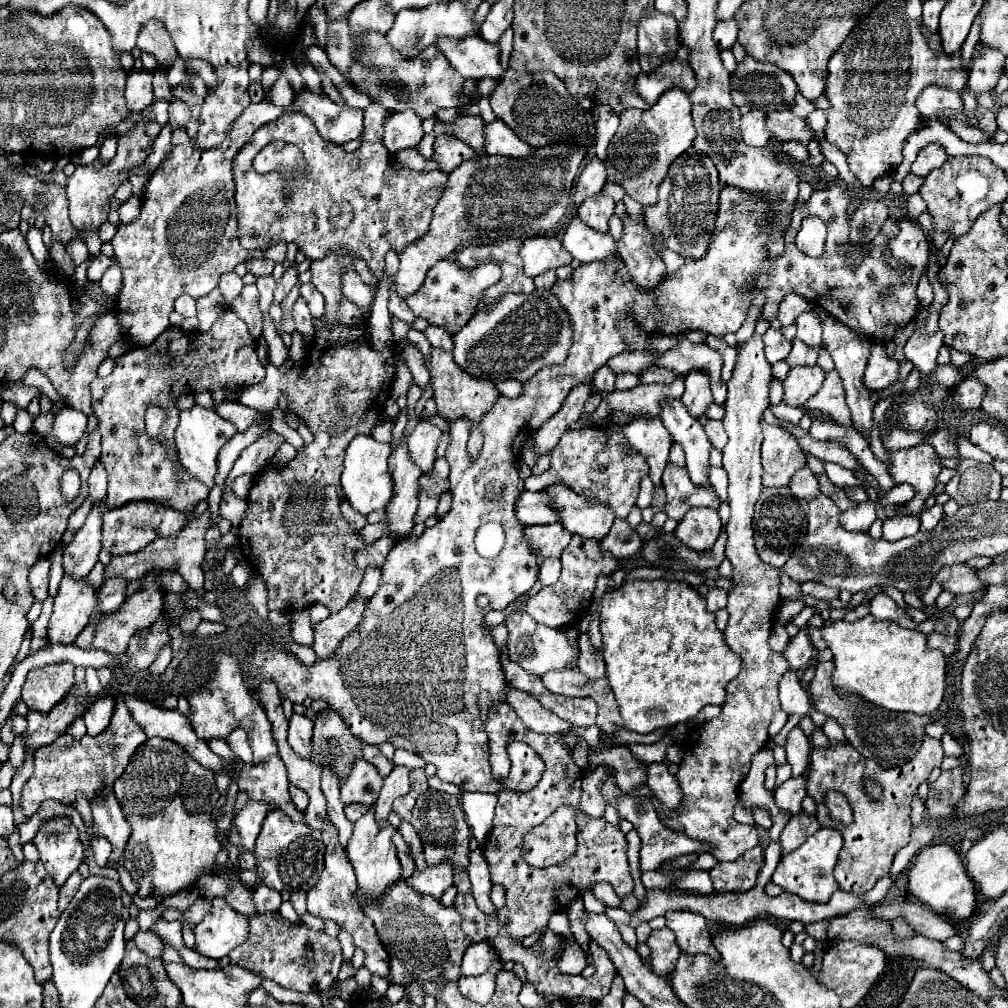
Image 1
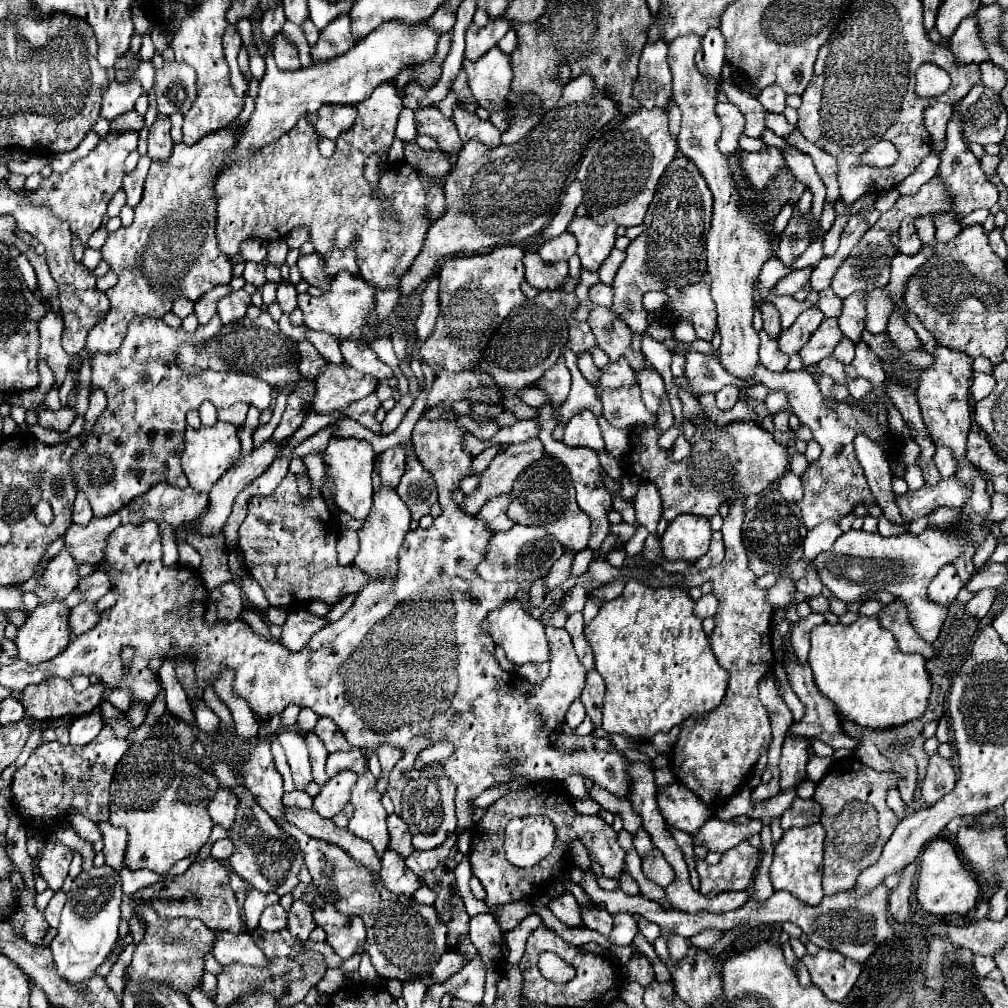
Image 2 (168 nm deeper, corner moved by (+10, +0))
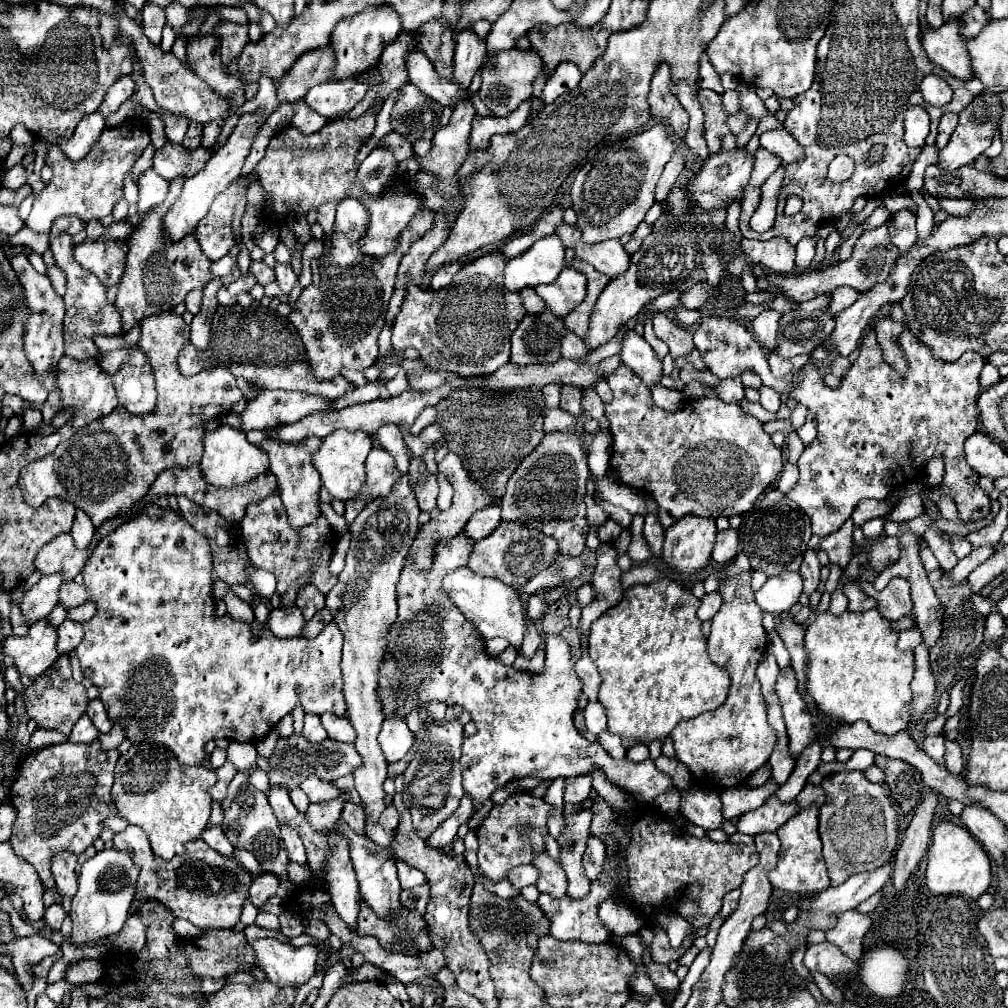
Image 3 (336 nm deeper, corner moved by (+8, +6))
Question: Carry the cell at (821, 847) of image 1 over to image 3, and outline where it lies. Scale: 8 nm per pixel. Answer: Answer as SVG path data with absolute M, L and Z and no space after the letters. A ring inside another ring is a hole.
M812 805L798 811L778 829L778 837L782 843L780 859L778 865L768 873L772 887L798 895L816 895L824 891L830 885L830 879L822 859L822 841L818 837L818 807Z

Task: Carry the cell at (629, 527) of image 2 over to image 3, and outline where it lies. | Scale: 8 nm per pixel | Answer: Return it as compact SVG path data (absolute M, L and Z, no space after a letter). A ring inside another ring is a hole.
M608 519L600 529L598 529L598 539L600 541L604 541L604 543L610 543L610 541L614 541L612 537L616 537L618 539L618 535L622 533L622 527L616 523L616 521L612 521L612 519Z

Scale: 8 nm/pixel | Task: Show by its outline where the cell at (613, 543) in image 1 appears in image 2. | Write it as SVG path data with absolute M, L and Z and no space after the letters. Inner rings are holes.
M582 549L576 553L576 559L574 559L574 565L572 565L571 576L581 576L588 571L590 563L594 561L594 551L592 549Z

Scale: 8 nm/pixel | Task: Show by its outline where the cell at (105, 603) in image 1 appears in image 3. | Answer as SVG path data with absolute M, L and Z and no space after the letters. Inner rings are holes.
M66 619L58 629L58 643L56 643L56 649L58 653L70 653L72 649L76 649L84 637L84 627L82 623L76 623L76 621L70 621Z

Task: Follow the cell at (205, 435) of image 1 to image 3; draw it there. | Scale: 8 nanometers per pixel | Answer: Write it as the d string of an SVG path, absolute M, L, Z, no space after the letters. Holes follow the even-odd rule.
M222 425L212 433L206 433L204 437L204 455L200 461L202 475L206 483L214 487L232 487L232 485L246 485L258 475L264 475L270 471L268 455L264 455L262 449L248 443L244 431L236 431L230 425Z

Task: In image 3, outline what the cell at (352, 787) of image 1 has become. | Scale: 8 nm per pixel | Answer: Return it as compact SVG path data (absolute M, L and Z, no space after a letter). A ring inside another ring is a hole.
M344 795L326 803L318 803L318 805L310 805L306 811L308 823L312 827L316 827L316 831L320 833L330 833L336 825L336 821L340 819L340 811L344 807Z

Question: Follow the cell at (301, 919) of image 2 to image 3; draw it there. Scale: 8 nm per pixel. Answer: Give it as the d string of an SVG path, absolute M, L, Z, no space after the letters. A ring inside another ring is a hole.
M306 919L306 933L320 939L320 941L326 941L330 937L328 927L322 921L314 921L314 919Z

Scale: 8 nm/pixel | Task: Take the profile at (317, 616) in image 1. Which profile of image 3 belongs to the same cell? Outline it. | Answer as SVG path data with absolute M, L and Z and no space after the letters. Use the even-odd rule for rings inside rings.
M402 475L400 481L394 483L388 497L374 499L368 503L356 521L350 527L352 543L346 553L346 567L338 575L338 583L326 595L326 607L334 615L334 623L340 625L344 633L344 657L342 657L342 673L344 673L344 697L348 705L348 719L356 729L354 747L362 755L360 769L354 771L356 791L364 801L364 813L372 819L384 811L384 789L382 783L386 779L388 761L378 743L378 731L382 727L384 711L382 701L378 697L378 671L384 663L384 655L388 649L388 631L396 623L396 585L400 571L404 567L404 559L412 547L412 541L418 533L418 503L412 495L408 475Z

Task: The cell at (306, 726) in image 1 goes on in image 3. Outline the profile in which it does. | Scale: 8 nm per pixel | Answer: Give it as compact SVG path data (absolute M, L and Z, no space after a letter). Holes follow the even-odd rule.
M314 775L310 779L306 779L300 787L308 795L310 803L322 803L322 801L330 801L330 799L336 799L342 795L342 789L338 789L336 785L330 785L328 781L322 781Z

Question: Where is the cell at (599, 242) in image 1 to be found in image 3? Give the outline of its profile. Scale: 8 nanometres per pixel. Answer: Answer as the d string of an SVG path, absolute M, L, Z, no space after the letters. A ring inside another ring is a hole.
M550 235L534 243L532 249L506 263L504 287L520 293L526 287L552 283L564 269L564 243L558 235Z

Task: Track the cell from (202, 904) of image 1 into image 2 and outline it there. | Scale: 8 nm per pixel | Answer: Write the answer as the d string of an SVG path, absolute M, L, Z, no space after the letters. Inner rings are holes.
M143 903L138 909L138 916L146 920L144 939L136 945L130 975L134 981L140 979L154 979L160 983L168 983L170 987L188 993L192 987L200 985L202 981L202 959L210 951L214 943L214 933L198 919L161 919L148 903Z

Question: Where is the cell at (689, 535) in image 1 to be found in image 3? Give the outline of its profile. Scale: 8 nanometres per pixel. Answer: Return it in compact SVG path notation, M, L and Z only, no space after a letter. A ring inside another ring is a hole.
M688 515L666 529L662 559L678 573L698 573L708 567L716 543L714 519Z

